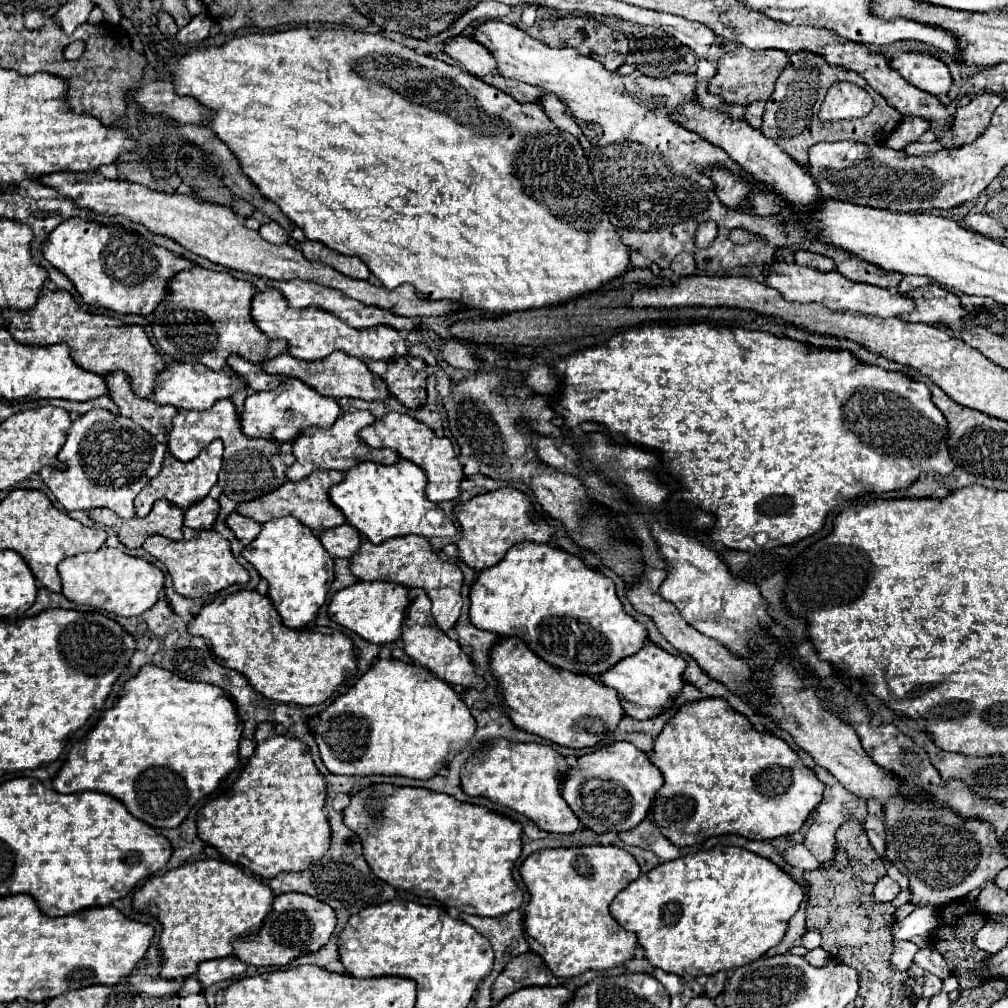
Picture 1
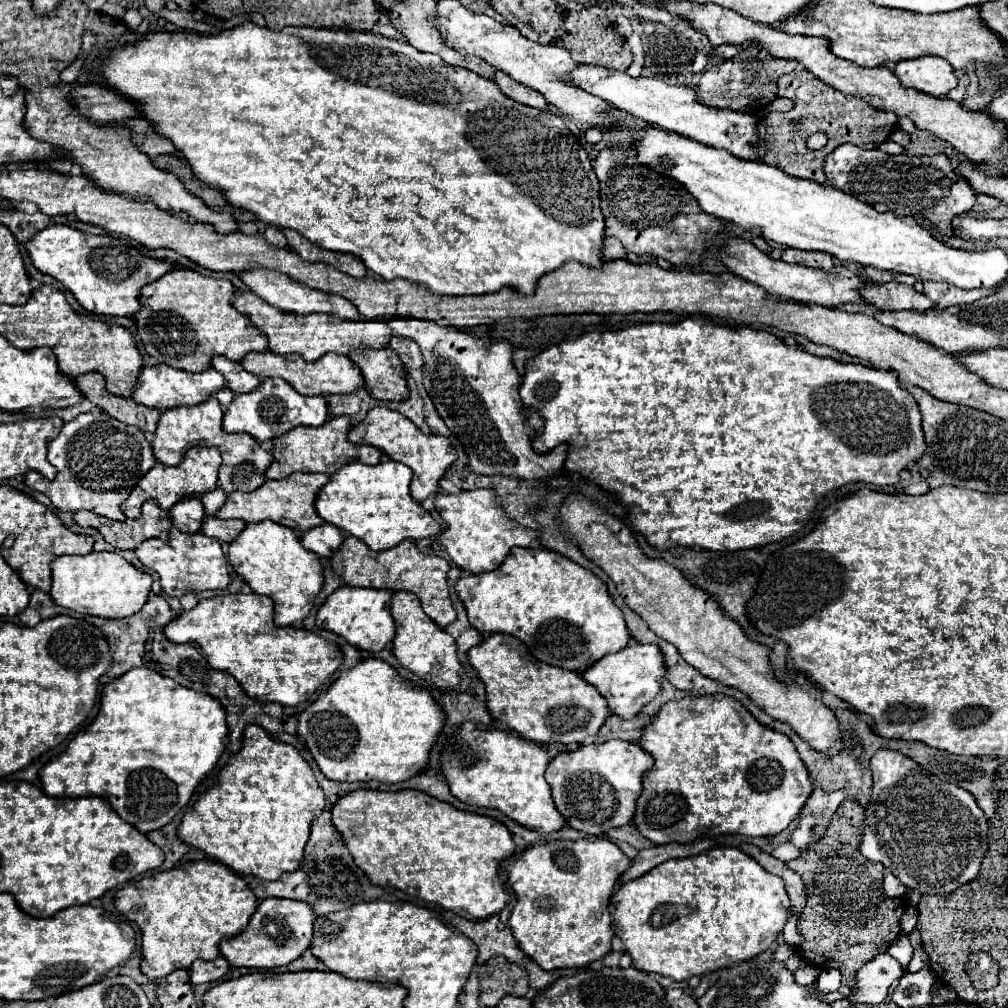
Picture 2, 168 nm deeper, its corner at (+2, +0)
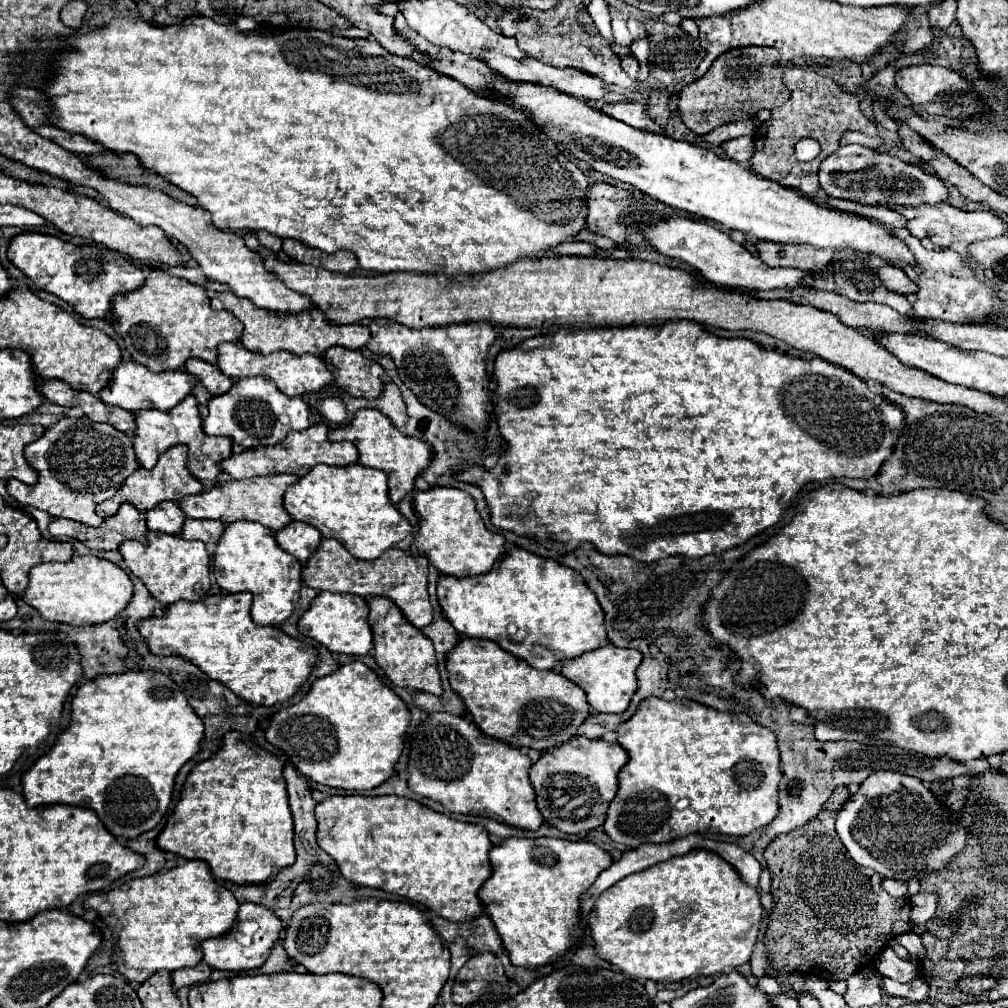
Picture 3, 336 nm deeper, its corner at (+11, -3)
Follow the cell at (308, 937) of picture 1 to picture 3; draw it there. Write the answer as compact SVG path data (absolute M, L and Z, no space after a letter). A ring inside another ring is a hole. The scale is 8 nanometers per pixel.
M241 904L239 914L237 914L237 926L219 938L209 938L201 944L203 948L203 962L207 962L211 968L217 970L231 970L231 972L241 972L241 970L255 970L261 968L271 954L273 946L281 942L281 934L285 930L285 924L269 912L269 908L259 906L259 904Z

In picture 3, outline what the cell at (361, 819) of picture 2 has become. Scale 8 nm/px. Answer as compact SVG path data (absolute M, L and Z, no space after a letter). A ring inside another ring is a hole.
M331 796L315 806L315 818L317 844L333 856L341 874L353 884L379 888L415 904L423 904L451 922L465 922L467 918L483 914L479 888L491 876L489 850L493 844L489 832L481 824L453 820L421 806L417 800L401 796Z

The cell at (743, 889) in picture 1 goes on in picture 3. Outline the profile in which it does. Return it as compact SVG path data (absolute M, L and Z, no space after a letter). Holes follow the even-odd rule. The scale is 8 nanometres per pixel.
M693 850L681 858L659 862L613 884L595 902L593 910L587 916L587 926L589 934L595 940L599 958L611 962L633 978L649 978L655 982L671 984L685 978L721 974L725 968L735 968L749 962L763 914L765 908L761 904L759 890L743 884L741 876L737 876L737 870L729 862L721 860L721 856L715 852ZM681 906L691 906L691 916L679 922L667 920L667 908Z

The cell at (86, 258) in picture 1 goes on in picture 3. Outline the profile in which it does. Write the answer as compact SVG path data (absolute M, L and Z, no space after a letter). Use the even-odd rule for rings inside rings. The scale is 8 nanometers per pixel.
M39 232L17 234L9 244L7 256L37 288L59 296L83 318L105 318L111 312L115 294L137 290L145 282L143 270L127 262L119 252L103 246L75 246Z

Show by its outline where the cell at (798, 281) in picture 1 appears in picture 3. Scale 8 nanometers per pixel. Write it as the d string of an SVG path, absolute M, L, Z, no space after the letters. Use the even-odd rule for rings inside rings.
M665 218L655 222L651 228L645 230L645 238L665 256L679 258L699 270L707 280L729 286L729 288L745 288L745 290L775 290L775 288L805 288L803 278L809 272L795 270L795 268L771 268L761 258L753 256L745 246L733 242L727 232L703 224L693 222L693 218Z

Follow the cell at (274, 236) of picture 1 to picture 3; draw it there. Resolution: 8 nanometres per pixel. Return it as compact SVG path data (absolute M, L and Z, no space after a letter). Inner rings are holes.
M263 230L257 232L257 238L259 238L259 244L265 250L271 250L271 252L279 252L281 250L281 238L277 238L277 236L269 234L269 232L263 232Z

